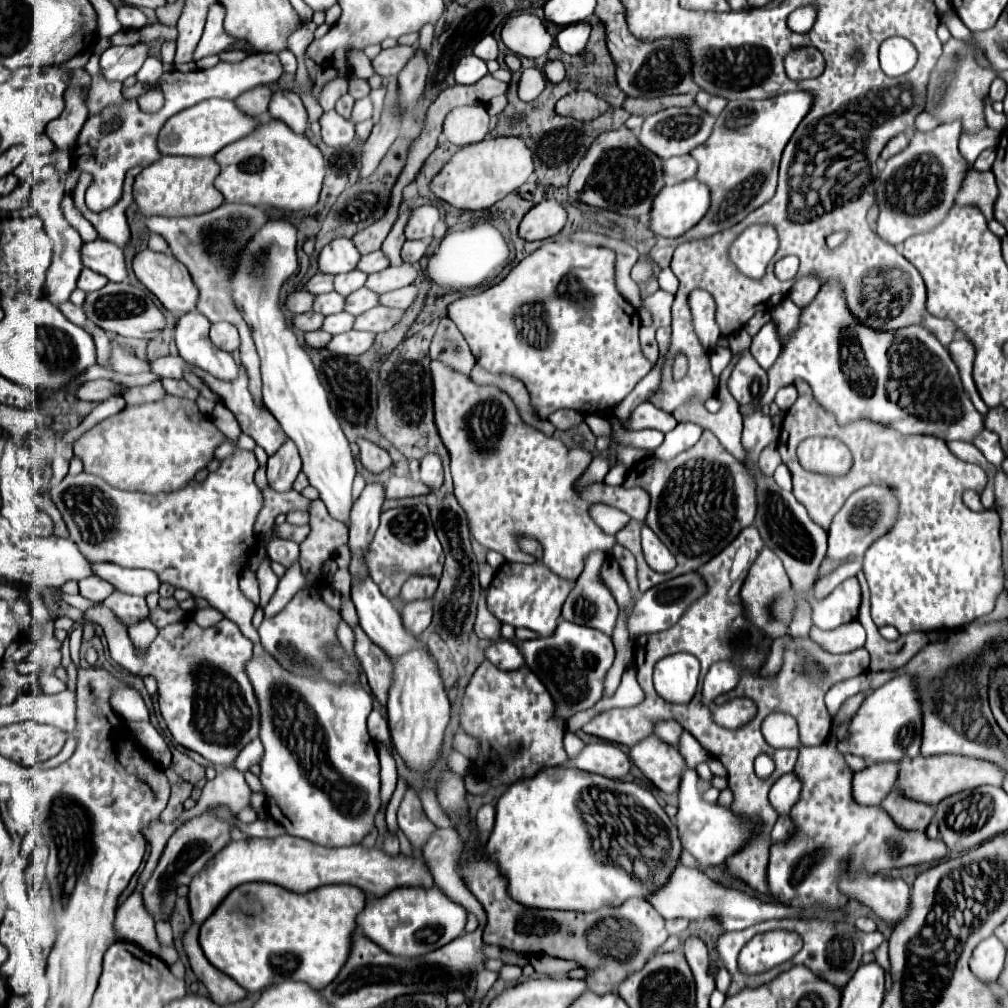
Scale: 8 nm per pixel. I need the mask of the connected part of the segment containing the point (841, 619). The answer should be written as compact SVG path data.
M855 576L847 578L825 600L815 600L813 590L809 590L809 602L813 608L813 624L823 630L833 630L841 624L853 622L861 606L859 580Z

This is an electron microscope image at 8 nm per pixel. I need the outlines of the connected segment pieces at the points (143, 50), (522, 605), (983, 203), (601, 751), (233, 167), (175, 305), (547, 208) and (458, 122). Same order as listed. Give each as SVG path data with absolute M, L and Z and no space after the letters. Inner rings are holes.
M139 42L135 46L111 46L101 54L101 68L109 80L125 80L139 72L149 56L149 46Z
M539 560L535 564L511 564L505 562L497 572L487 590L487 606L489 612L515 628L529 628L539 636L551 636L555 632L557 620L561 616L561 606L575 582L559 578Z
M969 170L961 192L957 194L957 204L977 206L988 221L994 219L994 203L999 194L996 179L991 170L979 172Z
M597 742L585 746L583 752L571 760L571 766L607 778L623 778L631 770L631 760L619 746L611 742Z
M275 118L261 120L255 134L225 146L213 158L221 166L221 172L213 184L227 202L303 210L315 206L319 200L325 178L325 160L321 150L311 144L305 134L295 134L285 122Z
M143 250L139 254L135 254L133 258L133 272L137 276L137 280L157 296L157 300L169 310L169 312L175 312L175 314L185 314L185 312L191 312L195 310L197 306L197 286L193 284L191 276L189 276L189 270L179 262L175 260L171 254L161 254L161 252L153 252L153 250Z
M545 200L537 206L533 206L519 224L519 238L527 242L545 240L549 236L555 236L567 220L567 212L563 206L555 200Z
M459 106L443 122L443 134L455 146L467 146L489 134L489 114L485 106Z

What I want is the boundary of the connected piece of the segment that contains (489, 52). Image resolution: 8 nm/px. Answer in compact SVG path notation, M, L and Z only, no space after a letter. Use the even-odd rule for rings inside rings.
M489 34L487 38L481 38L477 44L475 44L475 50L473 50L475 56L479 56L481 60L495 60L497 58L497 40Z

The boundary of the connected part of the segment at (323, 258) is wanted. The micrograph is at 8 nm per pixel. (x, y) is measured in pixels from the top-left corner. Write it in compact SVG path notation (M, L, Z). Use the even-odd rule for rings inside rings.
M337 238L329 242L319 254L319 272L323 274L341 274L355 270L359 262L359 252L349 238Z

